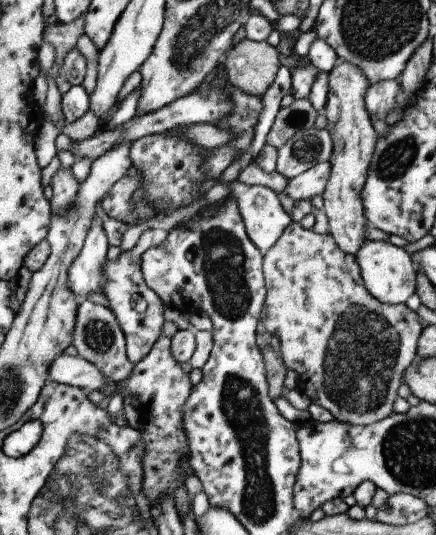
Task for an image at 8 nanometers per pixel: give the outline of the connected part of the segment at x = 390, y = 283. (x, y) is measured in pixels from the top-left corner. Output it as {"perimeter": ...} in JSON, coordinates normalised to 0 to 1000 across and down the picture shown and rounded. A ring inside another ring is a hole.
{"perimeter":[[[842,450],[819,473],[823,497],[830,501],[830,518],[851,550],[872,563],[892,568],[929,564],[952,542],[952,497],[938,475],[920,462],[908,462],[890,450]]]}

